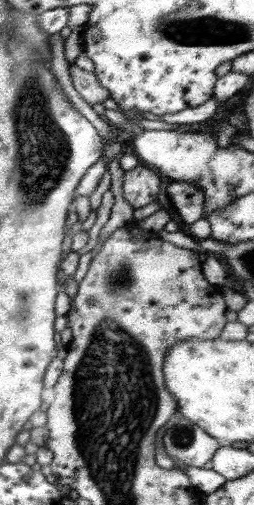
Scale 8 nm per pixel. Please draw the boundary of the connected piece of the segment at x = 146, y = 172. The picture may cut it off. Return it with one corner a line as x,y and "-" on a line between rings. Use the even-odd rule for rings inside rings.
144,163
124,173
123,198
133,209
143,208
157,199
161,184
159,174
158,169

